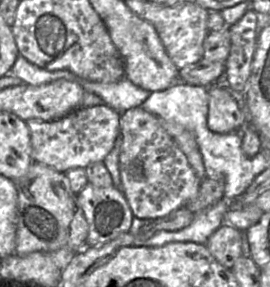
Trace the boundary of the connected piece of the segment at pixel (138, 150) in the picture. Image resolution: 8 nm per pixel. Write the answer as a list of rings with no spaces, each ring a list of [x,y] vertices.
[[[142,107],[126,110],[120,117],[120,134],[120,190],[135,218],[154,220],[165,217],[196,198],[201,180],[156,115]]]

